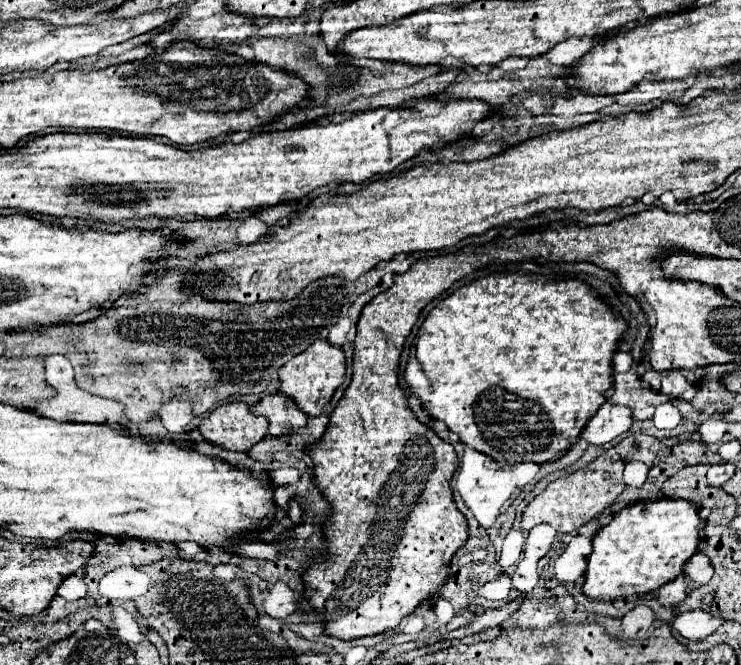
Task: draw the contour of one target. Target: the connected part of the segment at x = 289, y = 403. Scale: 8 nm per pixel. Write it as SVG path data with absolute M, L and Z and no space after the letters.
M280 392L266 394L258 404L252 406L252 412L270 422L270 436L292 434L308 422L308 416L294 404L294 400L288 400L288 396Z

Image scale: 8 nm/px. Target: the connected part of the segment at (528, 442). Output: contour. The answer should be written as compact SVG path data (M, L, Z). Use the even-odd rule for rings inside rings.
M496 272L484 278L478 278L470 284L464 284L456 292L452 292L448 298L440 300L438 306L428 314L424 320L416 340L414 340L414 356L408 362L406 368L406 382L412 388L412 392L422 400L422 406L430 410L430 414L436 420L446 422L446 426L460 436L460 440L490 456L490 458L504 458L508 464L520 464L520 462L552 462L560 454L564 454L572 440L580 436L586 422L600 410L600 406L606 402L604 392L612 388L612 358L618 352L618 342L624 338L624 332L628 330L628 324L622 316L616 316L610 306L606 306L598 294L582 280L578 278L563 278L563 280L540 274L520 274L520 272Z

